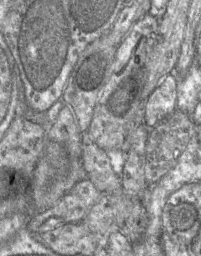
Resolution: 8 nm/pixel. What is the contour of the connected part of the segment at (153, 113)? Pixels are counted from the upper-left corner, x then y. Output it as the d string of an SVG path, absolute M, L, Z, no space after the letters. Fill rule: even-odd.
M166 75L150 94L144 112L144 125L153 128L177 110L177 76Z

